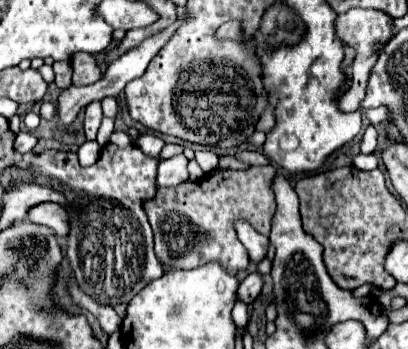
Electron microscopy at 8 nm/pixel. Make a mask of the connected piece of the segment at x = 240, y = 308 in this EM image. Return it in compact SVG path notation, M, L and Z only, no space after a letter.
M237 301L232 309L232 318L238 329L245 329L248 323L247 305Z

